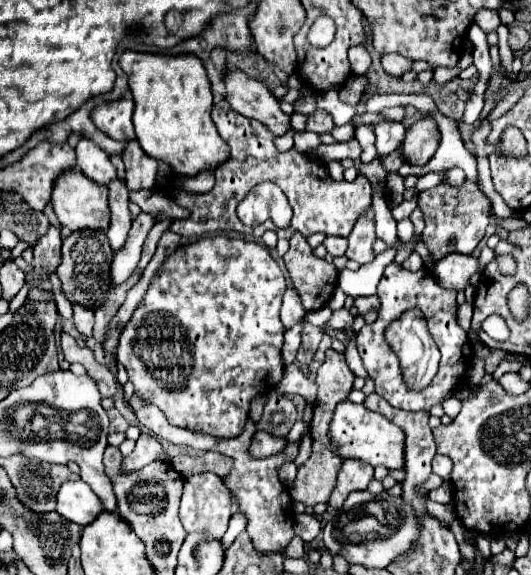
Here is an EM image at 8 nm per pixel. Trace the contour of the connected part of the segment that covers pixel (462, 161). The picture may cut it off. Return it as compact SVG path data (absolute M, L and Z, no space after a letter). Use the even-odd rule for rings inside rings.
M433 110L433 114L435 114L435 120L441 130L441 140L439 148L433 156L434 159L424 166L406 163L397 171L397 174L403 178L408 175L422 176L429 172L447 171L459 167L463 169L467 179L477 184L477 160L468 152L461 140L459 122L439 114L437 110Z

